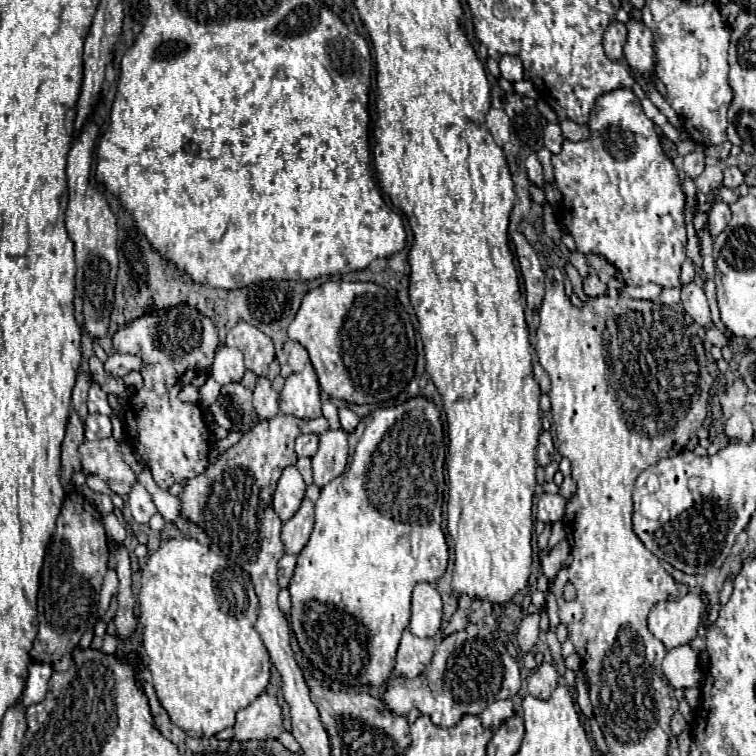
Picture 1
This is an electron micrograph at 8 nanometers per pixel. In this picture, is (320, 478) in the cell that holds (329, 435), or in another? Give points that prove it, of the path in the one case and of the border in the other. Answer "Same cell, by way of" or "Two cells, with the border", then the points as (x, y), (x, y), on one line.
Same cell, by way of (319, 469)

